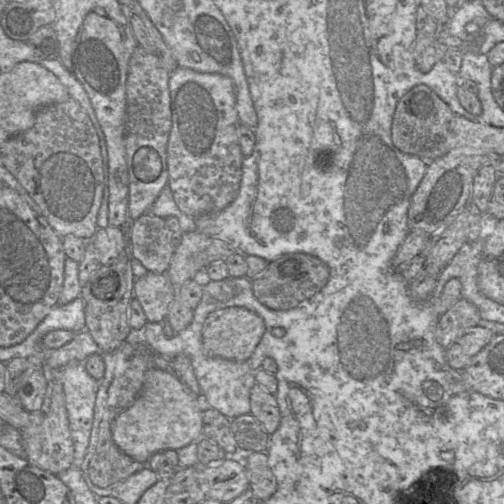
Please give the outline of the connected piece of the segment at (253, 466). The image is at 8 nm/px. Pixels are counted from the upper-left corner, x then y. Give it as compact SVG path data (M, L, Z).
M251 452L244 466L249 479L249 490L259 501L269 499L277 489L277 480L268 464L266 452Z

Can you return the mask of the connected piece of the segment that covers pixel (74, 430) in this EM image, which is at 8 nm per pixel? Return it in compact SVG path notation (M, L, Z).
M70 363L62 368L61 380L77 463L83 460L89 445L100 381L86 371L84 363Z

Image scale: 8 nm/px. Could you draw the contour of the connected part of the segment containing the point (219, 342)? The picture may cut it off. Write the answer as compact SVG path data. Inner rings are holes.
M227 307L211 312L202 329L203 353L209 357L219 357L237 362L247 361L265 332L263 319L243 307Z

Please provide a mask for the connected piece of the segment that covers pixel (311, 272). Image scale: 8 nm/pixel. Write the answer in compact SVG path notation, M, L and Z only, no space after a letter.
M288 253L269 262L265 271L252 280L252 291L257 300L272 310L288 310L298 306L320 291L329 279L326 263L306 253Z

